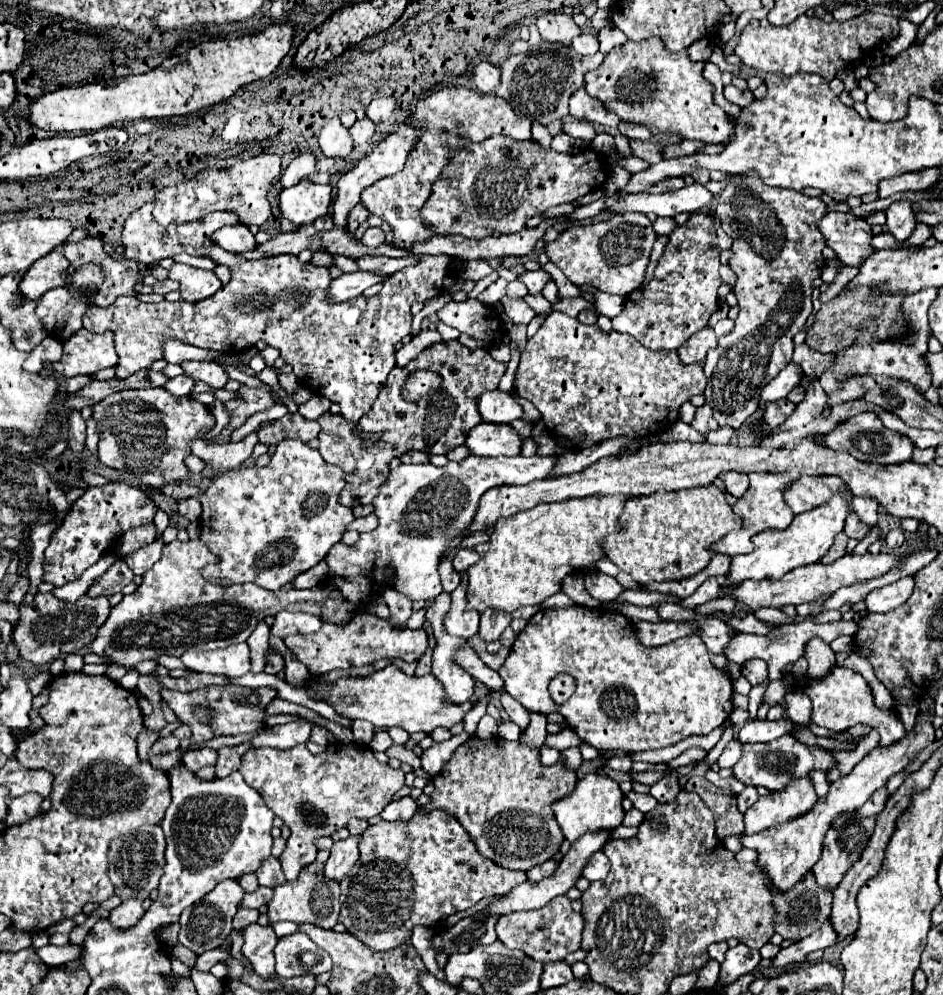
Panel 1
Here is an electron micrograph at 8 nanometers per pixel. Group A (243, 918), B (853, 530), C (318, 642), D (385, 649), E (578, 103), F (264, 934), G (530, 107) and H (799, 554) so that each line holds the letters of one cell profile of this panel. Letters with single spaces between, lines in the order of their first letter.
A
B
C D
E
F
G
H

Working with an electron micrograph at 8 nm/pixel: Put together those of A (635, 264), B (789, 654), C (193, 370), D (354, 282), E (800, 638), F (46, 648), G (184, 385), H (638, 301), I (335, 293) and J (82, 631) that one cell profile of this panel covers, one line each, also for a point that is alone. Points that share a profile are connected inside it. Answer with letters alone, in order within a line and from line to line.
A
B E
C
D I
F J
G
H

